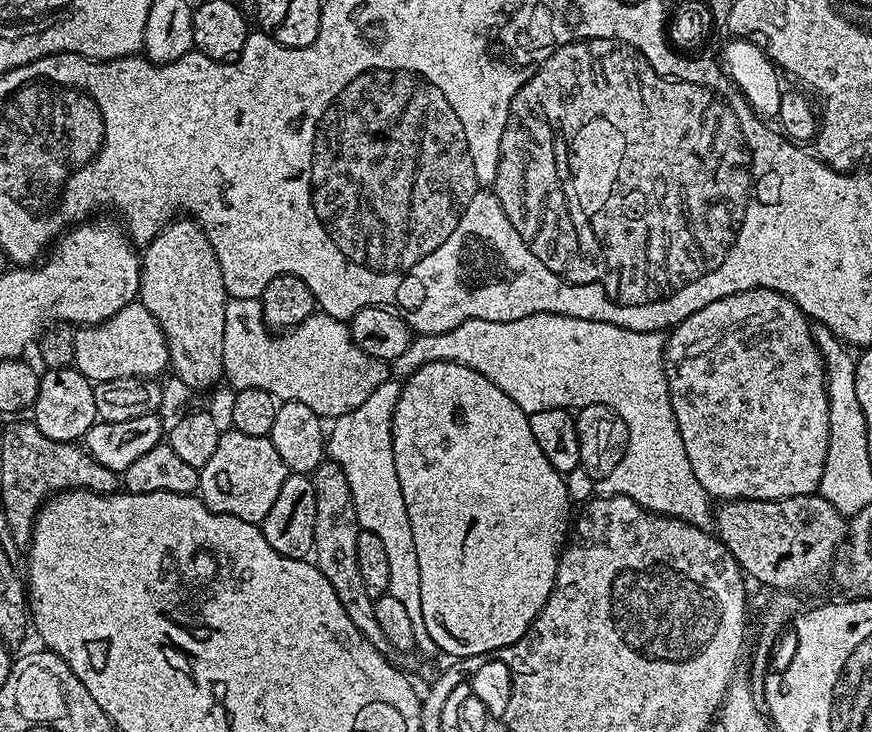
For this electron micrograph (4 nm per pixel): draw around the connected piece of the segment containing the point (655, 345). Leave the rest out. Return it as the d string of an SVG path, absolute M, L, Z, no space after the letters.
M553 312L530 314L514 322L467 320L442 334L413 335L406 350L391 360L390 372L393 377L407 378L430 362L453 360L490 378L498 390L506 393L523 412L529 414L555 408L579 410L591 404L606 406L626 422L628 441L622 462L618 462L606 478L595 481L595 495L625 496L648 512L672 516L675 520L685 520L688 524L707 529L714 520L714 504L702 482L694 478L690 458L686 458L686 446L682 446L682 434L678 434L678 422L670 406L670 390L664 369L665 343L664 332L626 330L606 322L559 316Z

